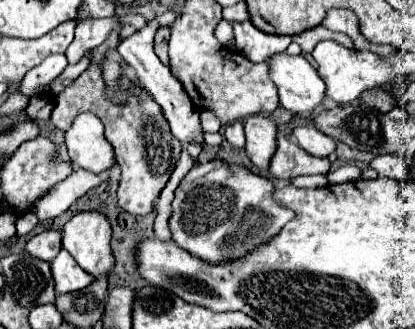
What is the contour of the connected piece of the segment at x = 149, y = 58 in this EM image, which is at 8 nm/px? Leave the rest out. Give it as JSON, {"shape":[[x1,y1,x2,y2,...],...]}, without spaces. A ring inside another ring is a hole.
{"shape":[[160,16,160,18,154,18,146,28,138,30,136,34,128,36,126,40,120,42,120,56,126,60,128,66,132,66,134,70,134,76,138,78,138,82,152,94,152,98,162,106,162,112,170,124,170,130,172,134,182,142,182,144,188,144,192,140,198,140,200,144,204,144,202,140,202,128,200,128,200,120,198,120,198,110,194,110,194,104,192,100,188,100,188,94,184,92,182,84,170,74,170,68,164,66,158,56,154,54,154,34,158,30,158,24,170,24,168,22,168,16]]}

